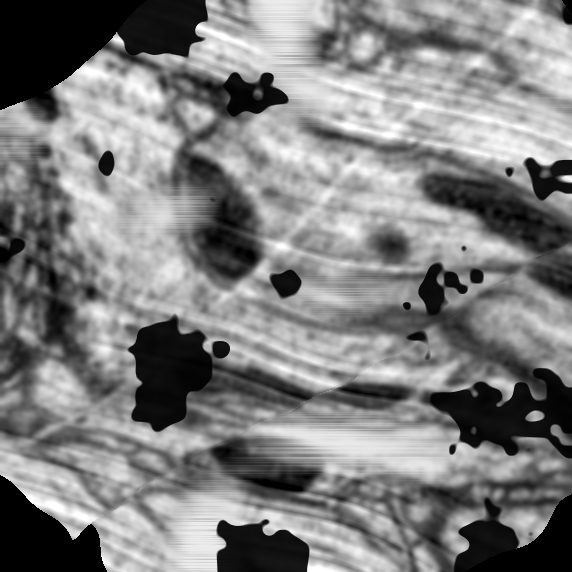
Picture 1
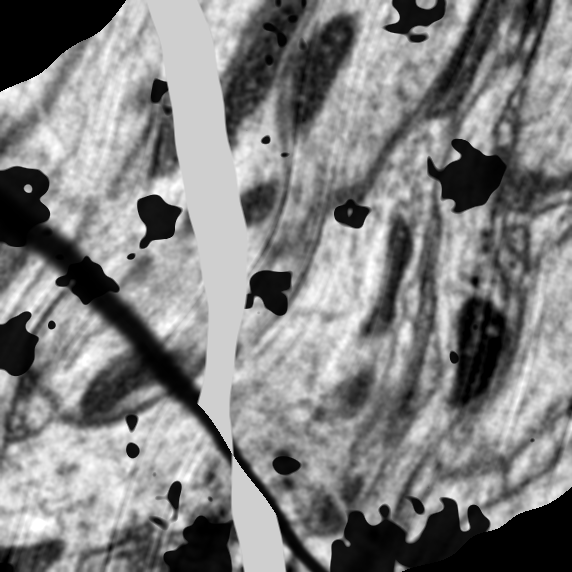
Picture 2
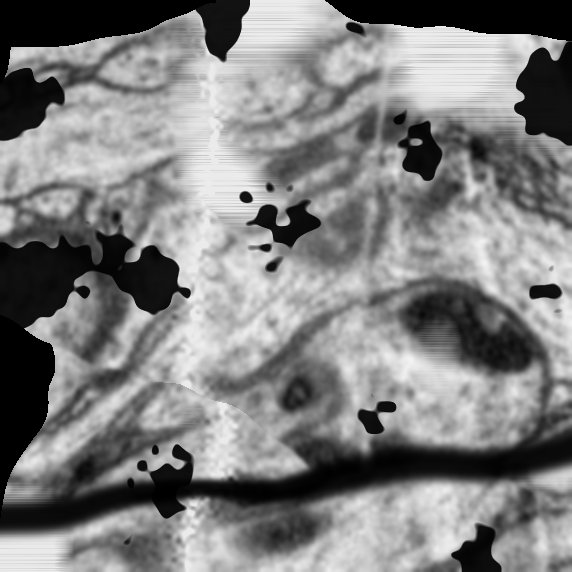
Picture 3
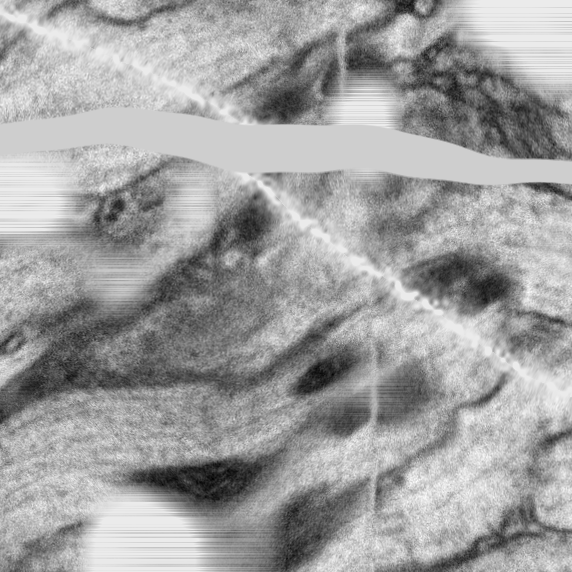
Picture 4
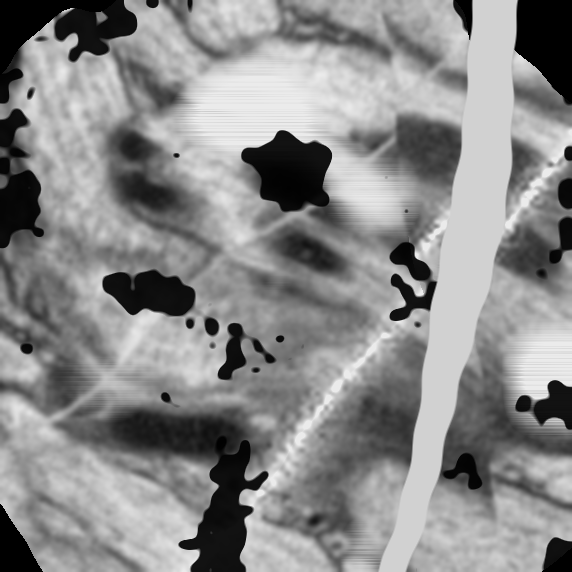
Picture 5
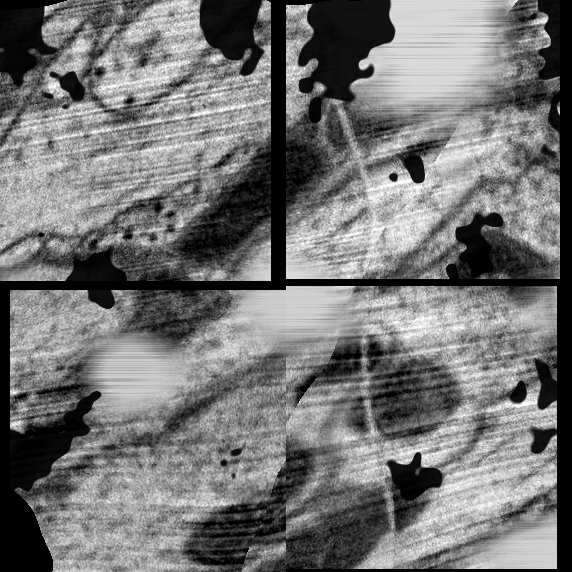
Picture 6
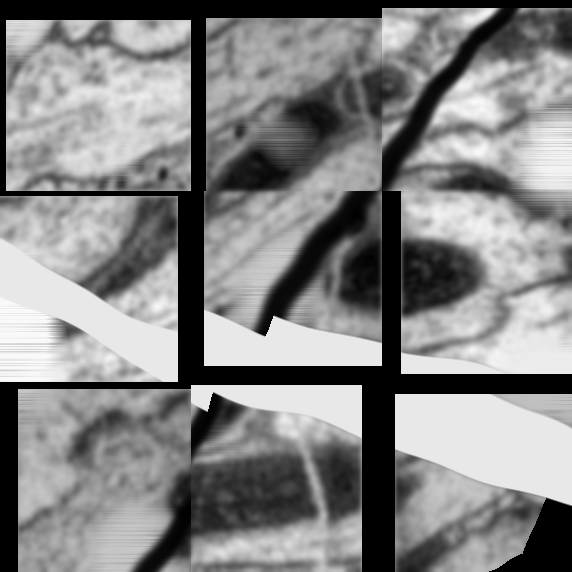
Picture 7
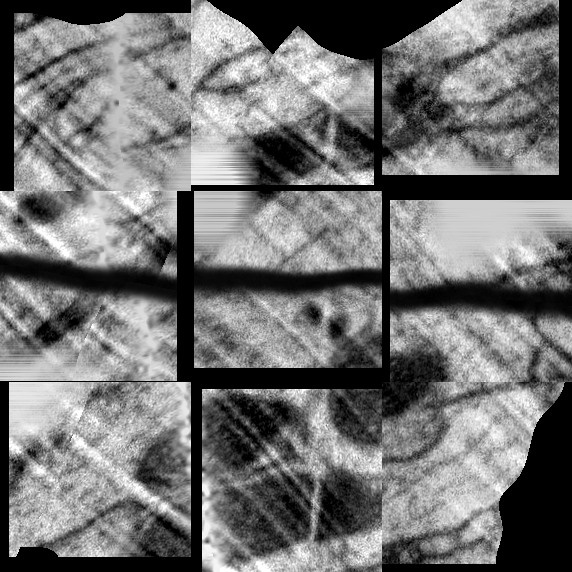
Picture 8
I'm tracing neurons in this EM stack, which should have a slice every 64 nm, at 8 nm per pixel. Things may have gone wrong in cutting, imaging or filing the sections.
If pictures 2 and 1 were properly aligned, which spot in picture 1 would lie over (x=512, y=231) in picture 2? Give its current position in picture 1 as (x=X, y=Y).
(x=376, y=492)

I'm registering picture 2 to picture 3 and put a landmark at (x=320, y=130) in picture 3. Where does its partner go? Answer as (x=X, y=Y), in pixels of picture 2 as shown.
(x=405, y=452)

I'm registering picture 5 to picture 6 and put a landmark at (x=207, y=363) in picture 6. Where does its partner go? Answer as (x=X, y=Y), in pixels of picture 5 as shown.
(x=393, y=357)

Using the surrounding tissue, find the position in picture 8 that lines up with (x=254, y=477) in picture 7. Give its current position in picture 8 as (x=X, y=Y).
(x=270, y=502)

